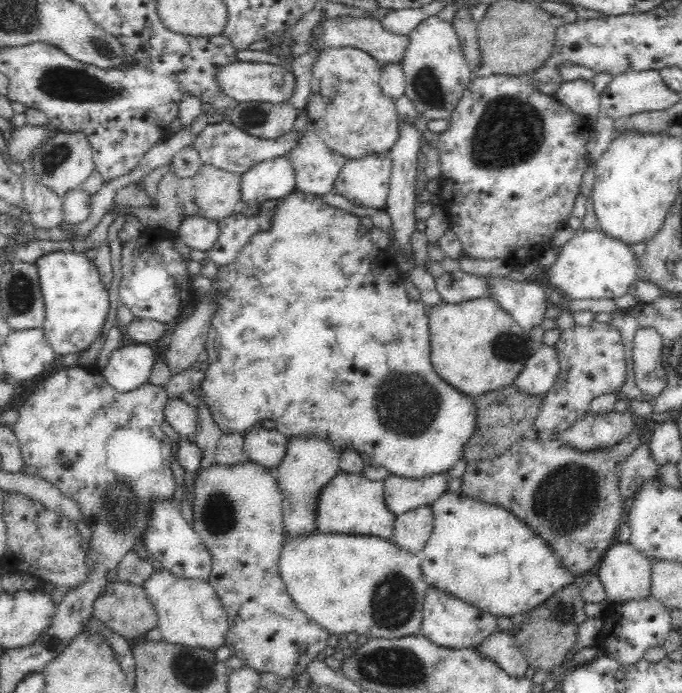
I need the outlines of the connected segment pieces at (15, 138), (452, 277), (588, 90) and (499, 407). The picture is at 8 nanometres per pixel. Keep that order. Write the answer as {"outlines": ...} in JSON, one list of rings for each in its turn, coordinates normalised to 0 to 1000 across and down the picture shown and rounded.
{"outlines":[[[[38,177],[32,183],[25,183],[19,190],[18,199],[10,203],[13,222],[18,231],[26,232],[26,237],[41,227],[65,205],[75,192],[76,179],[67,180],[44,180]]],[[[674,390],[652,392],[638,403],[638,414],[648,437],[672,439],[714,427],[711,401],[686,397]]],[[[826,117],[811,139],[855,172],[870,175],[880,166],[878,136],[870,117]]],[[[752,557],[733,558],[695,574],[698,605],[689,632],[676,646],[676,662],[683,665],[716,664],[736,655],[768,625],[782,618],[783,605],[789,600],[796,573],[777,573],[760,566]]]]}

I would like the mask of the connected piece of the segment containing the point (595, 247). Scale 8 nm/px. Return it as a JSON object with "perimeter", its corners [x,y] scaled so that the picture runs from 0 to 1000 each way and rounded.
{"perimeter":[[[852,332],[824,354],[812,380],[804,387],[804,407],[815,420],[836,431],[897,431],[921,421],[930,405],[940,401],[934,372],[921,354],[889,341],[881,332]]]}

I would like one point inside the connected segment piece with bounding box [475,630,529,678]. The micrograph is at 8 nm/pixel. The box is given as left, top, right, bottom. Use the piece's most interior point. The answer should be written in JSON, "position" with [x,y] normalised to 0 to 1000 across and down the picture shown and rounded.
{"position":[733,934]}

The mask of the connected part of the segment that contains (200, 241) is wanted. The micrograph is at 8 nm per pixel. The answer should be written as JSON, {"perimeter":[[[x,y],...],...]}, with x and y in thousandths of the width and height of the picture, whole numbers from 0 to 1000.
{"perimeter":[[[270,313],[258,332],[261,339],[282,361],[293,359],[299,364],[311,358],[320,341],[318,319],[299,313]]]}

